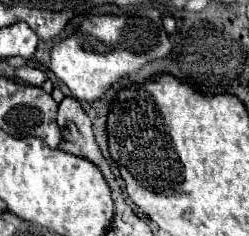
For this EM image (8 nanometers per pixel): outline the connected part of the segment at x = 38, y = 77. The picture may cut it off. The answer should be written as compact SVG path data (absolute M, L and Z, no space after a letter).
M22 66L22 68L18 68L16 70L16 74L18 74L18 78L22 78L22 81L26 84L31 84L34 86L42 86L46 80L48 80L48 76L46 76L46 72L42 72L40 68L32 68L32 66Z

